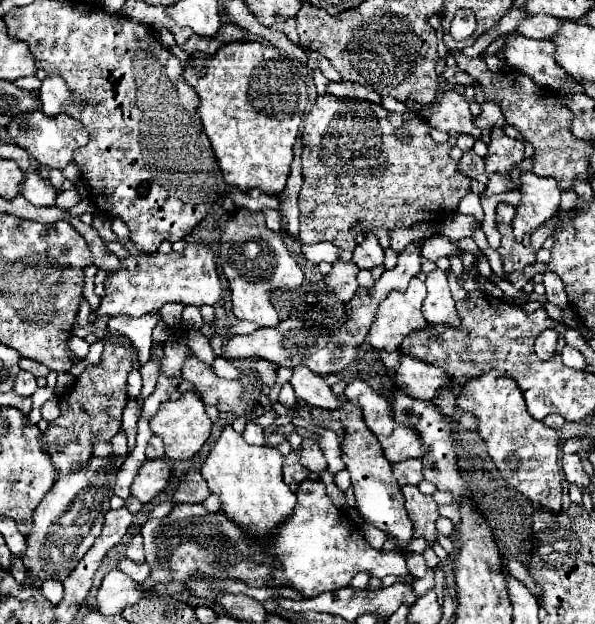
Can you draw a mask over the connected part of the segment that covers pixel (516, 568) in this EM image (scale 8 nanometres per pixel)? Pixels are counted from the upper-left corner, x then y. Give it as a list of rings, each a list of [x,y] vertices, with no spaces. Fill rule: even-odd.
[[[508,559],[508,561],[506,561],[506,567],[508,567],[508,571],[510,571],[510,575],[512,575],[512,577],[518,577],[518,581],[522,581],[522,583],[530,589],[530,593],[534,593],[536,597],[540,595],[540,591],[536,589],[534,581],[532,581],[532,579],[530,579],[530,575],[528,575],[528,569],[526,569],[520,561]]]

